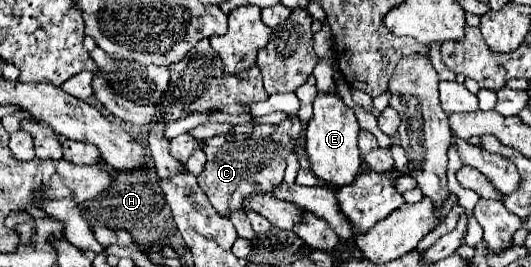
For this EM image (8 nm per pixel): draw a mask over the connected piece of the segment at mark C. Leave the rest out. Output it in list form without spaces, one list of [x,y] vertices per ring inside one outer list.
[[[290,113],[280,121],[270,139],[248,139],[246,147],[234,147],[232,141],[226,141],[220,149],[208,153],[206,167],[198,175],[198,185],[208,195],[212,207],[220,215],[228,215],[234,209],[242,209],[242,199],[252,193],[270,193],[276,185],[282,183],[286,159],[294,151],[296,141],[302,137],[302,123],[296,113]]]

